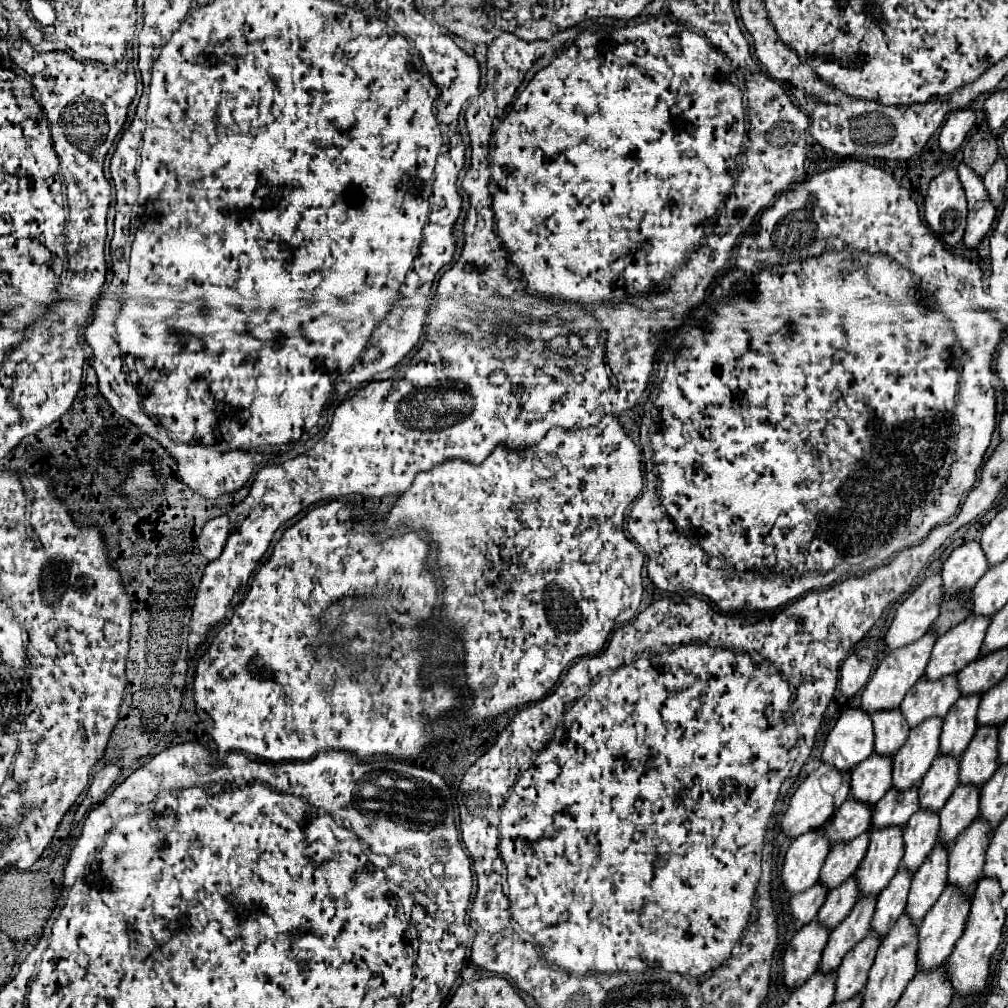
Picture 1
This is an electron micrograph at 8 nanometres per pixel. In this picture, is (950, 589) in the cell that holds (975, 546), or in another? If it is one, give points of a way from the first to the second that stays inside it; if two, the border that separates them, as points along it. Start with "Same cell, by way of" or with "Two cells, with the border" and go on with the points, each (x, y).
Same cell, by way of (955, 586)

